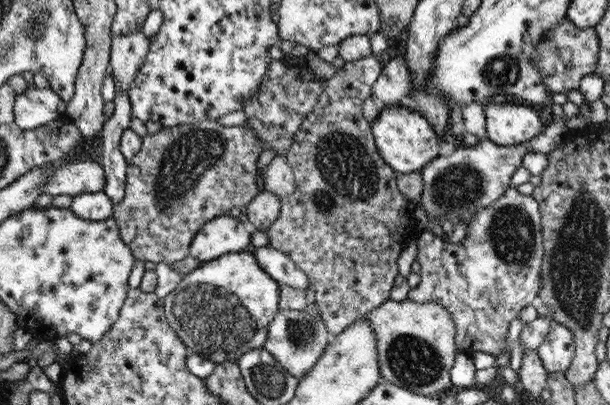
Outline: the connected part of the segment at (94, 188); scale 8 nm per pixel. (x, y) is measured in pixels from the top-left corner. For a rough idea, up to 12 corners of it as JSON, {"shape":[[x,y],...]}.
{"shape":[[93,160],[62,163],[45,193],[76,196],[105,190],[104,167]]}

